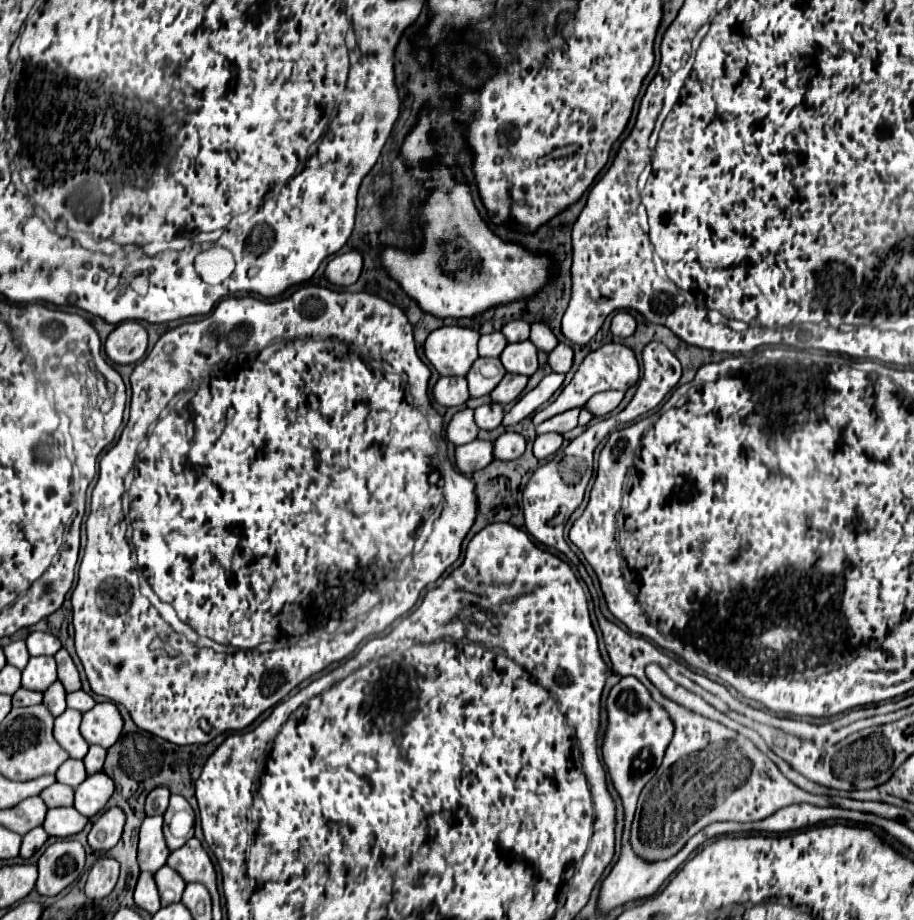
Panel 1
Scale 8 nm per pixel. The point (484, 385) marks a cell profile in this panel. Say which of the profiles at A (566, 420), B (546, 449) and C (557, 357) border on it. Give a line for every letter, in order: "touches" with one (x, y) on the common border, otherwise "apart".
A: apart
B: apart
C: apart

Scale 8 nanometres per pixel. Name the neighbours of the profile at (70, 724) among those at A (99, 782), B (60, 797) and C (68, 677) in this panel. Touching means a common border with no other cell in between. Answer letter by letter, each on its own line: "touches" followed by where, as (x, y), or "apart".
A: apart
B: apart
C: apart

